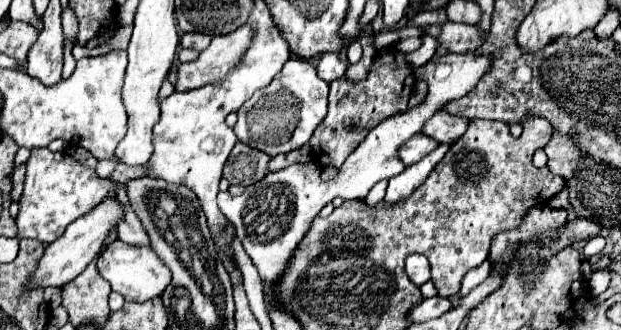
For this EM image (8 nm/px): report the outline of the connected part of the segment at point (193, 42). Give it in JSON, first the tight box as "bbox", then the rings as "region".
{"bbox":[181,32,211,50],"region":[[[187,32],[181,36],[181,46],[183,48],[195,48],[195,50],[205,50],[205,46],[211,42],[211,36],[199,34],[199,32]]]}

